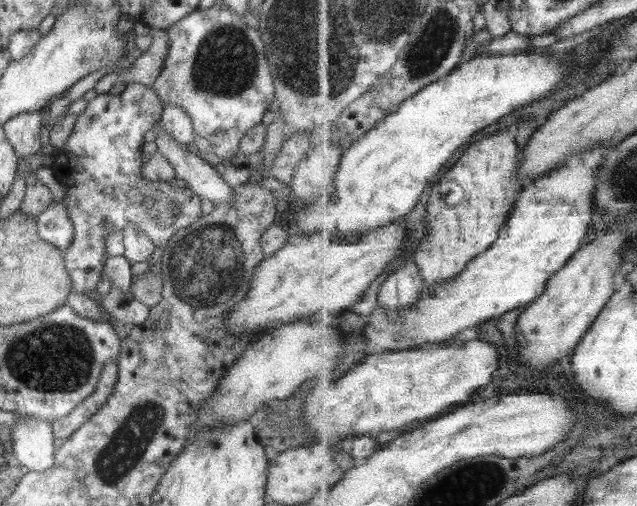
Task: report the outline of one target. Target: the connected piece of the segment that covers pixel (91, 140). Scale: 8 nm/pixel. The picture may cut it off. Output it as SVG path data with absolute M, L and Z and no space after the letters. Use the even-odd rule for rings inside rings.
M135 82L126 83L124 90L117 95L108 92L96 94L87 102L85 109L76 115L69 137L59 151L61 153L53 156L53 173L63 187L65 211L74 229L72 240L63 251L64 266L72 289L78 294L95 294L95 287L103 275L105 258L109 256L104 243L111 228L121 230L127 224L133 224L155 246L164 247L178 229L187 228L201 218L200 198L190 188L174 188L167 182L151 182L141 176L141 169L145 165L145 162L141 161L141 153L148 153L144 148L143 133L152 129L155 122L159 122L163 106L150 87ZM172 203L179 206L175 213L170 209Z

